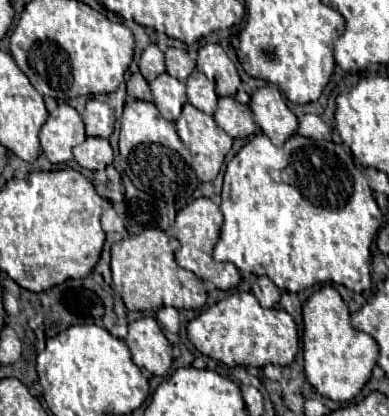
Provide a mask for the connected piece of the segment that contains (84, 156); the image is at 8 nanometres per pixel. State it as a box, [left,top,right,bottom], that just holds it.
[74,137,112,171]

